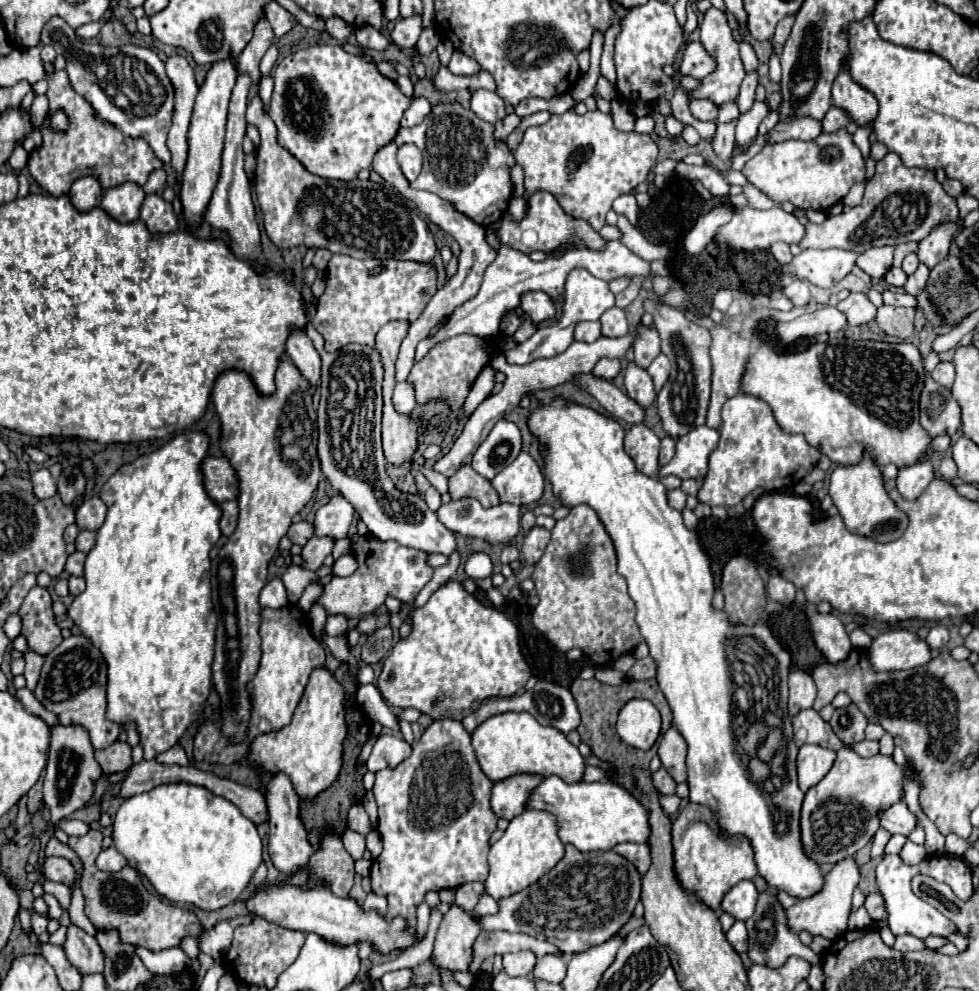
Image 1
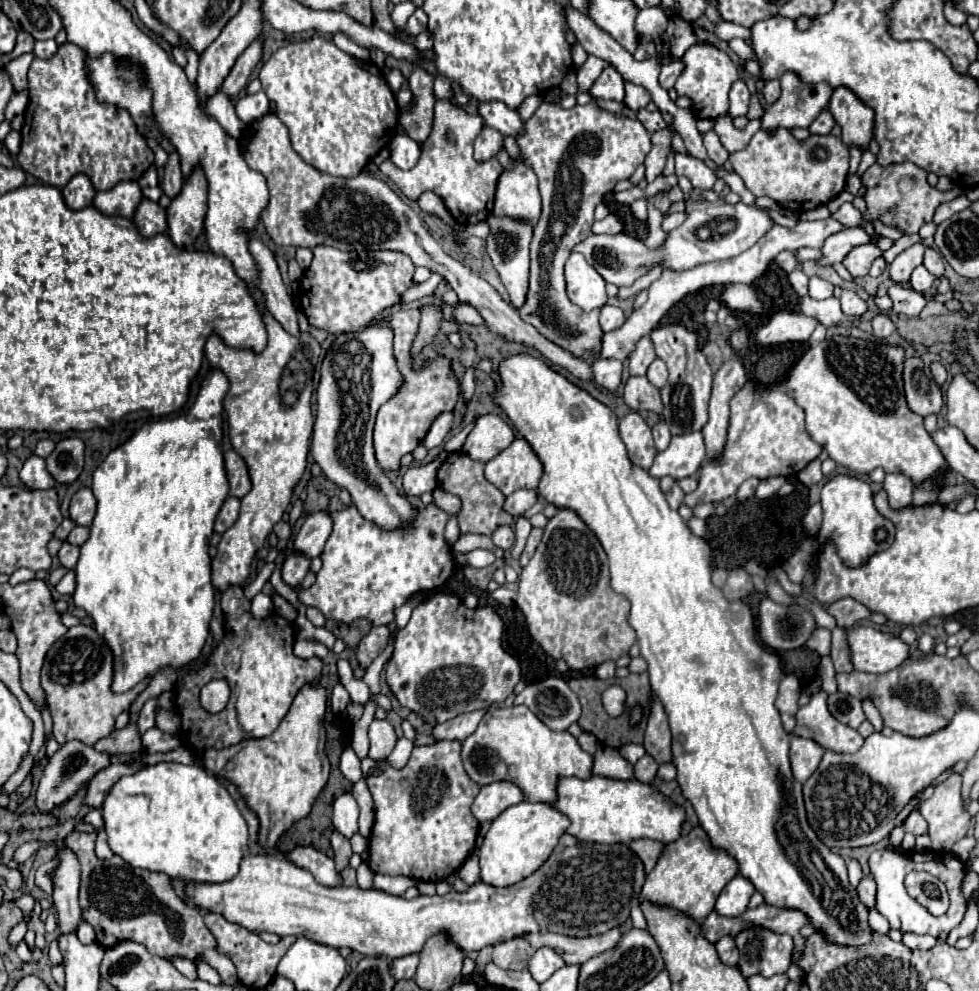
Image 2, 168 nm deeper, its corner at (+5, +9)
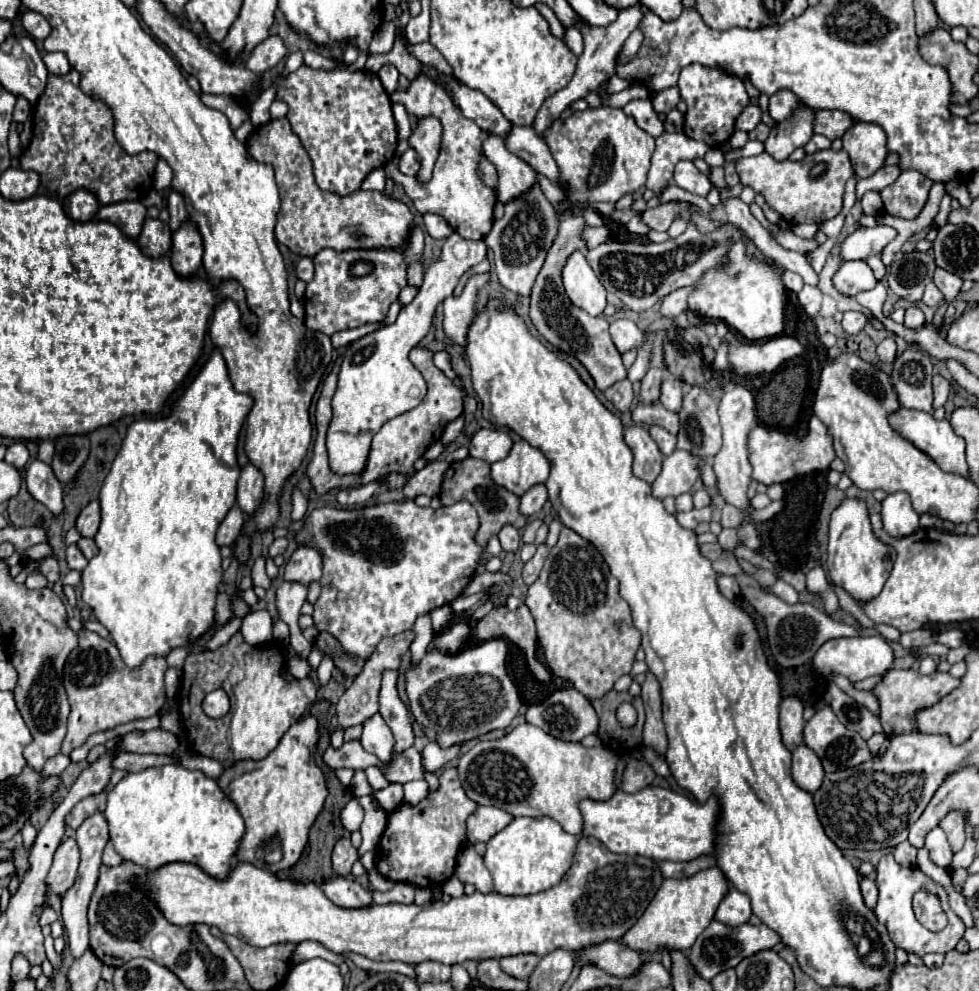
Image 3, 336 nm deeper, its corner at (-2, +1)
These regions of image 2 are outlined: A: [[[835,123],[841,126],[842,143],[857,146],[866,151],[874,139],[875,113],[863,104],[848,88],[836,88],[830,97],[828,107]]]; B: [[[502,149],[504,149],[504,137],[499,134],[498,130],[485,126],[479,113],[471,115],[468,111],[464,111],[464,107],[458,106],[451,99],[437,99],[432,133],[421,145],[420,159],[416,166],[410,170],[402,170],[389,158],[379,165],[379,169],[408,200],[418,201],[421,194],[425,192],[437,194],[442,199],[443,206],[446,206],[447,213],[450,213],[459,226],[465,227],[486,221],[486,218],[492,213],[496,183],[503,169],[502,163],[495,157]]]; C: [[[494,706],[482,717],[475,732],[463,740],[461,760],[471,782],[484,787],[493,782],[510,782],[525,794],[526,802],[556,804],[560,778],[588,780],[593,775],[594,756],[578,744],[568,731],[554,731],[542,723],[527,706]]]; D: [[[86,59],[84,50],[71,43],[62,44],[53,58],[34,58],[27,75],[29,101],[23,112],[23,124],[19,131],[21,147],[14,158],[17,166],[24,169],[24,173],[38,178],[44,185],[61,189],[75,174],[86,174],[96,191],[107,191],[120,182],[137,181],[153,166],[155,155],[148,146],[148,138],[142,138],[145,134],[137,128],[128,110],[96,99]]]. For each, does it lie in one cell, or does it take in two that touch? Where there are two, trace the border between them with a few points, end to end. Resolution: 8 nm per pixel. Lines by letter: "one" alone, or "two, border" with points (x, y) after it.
A: one
B: two, border (484, 125), (473, 142), (472, 155), (480, 162), (490, 157), (494, 158)
C: one
D: one

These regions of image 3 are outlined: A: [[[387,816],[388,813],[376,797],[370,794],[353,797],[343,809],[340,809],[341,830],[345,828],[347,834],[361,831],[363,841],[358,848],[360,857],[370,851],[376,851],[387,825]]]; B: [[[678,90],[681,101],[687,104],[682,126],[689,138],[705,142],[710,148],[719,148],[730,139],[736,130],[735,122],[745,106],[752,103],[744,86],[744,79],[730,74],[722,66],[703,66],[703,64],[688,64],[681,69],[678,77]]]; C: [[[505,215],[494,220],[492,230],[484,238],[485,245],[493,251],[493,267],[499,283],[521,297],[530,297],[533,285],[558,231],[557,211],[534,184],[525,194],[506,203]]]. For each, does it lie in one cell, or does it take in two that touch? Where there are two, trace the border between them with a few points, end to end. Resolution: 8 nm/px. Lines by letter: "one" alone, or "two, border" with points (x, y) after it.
A: two, border (358, 797), (357, 800), (363, 810), (360, 829)
B: one
C: one

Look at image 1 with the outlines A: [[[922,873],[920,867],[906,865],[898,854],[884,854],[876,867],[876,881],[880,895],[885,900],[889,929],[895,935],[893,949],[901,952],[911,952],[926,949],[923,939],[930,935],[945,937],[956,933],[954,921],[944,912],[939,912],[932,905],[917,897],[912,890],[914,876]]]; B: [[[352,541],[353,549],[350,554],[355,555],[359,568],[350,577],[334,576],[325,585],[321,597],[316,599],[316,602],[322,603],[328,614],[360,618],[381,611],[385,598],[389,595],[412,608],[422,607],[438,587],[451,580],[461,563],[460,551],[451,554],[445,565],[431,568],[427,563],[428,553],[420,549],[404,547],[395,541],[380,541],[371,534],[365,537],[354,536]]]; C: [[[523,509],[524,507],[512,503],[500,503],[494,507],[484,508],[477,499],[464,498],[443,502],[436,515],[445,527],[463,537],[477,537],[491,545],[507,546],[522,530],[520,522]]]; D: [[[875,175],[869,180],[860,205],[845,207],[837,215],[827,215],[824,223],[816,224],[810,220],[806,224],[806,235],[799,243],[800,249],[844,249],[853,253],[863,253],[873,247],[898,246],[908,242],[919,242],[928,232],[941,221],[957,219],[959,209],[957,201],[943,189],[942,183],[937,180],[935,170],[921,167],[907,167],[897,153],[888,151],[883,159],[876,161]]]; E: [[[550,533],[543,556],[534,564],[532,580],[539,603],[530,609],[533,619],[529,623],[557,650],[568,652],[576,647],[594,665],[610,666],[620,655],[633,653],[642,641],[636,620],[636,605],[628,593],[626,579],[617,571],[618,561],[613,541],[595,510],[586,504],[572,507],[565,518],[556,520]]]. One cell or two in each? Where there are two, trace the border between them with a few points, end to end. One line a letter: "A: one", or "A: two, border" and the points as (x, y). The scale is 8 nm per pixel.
A: two, border (896, 936), (908, 933), (922, 939)
B: two, border (434, 568), (430, 578), (420, 589), (412, 605)
C: one
D: one
E: one

